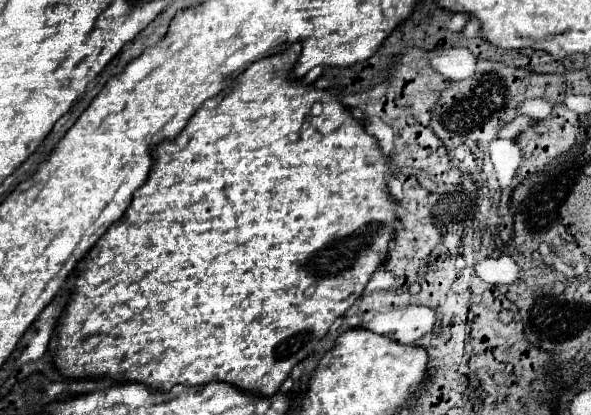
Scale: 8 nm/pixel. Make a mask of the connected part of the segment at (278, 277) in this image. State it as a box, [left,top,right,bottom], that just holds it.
[53,44,397,398]

